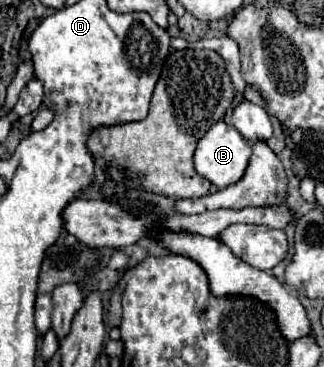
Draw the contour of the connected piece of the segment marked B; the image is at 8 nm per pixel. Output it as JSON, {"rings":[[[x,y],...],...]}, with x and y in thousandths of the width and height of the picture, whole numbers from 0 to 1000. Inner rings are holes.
{"rings":[[[667,332],[630,365],[630,376],[611,387],[605,414],[599,414],[599,452],[605,452],[605,469],[617,480],[630,480],[636,490],[648,490],[660,507],[704,512],[753,480],[765,441],[772,441],[772,425],[778,425],[772,387],[759,387],[722,343],[710,343],[698,332]]]}

